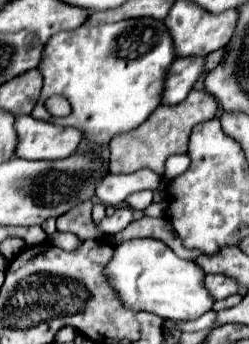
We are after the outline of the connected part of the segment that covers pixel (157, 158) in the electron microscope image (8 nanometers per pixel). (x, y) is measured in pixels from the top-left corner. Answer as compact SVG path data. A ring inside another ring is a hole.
M192 90L186 100L176 106L160 104L146 122L142 122L136 130L128 130L128 134L116 134L110 142L110 170L112 174L130 174L142 168L148 168L160 176L164 176L166 160L172 154L188 152L188 138L196 124L216 118L218 102L206 92Z

